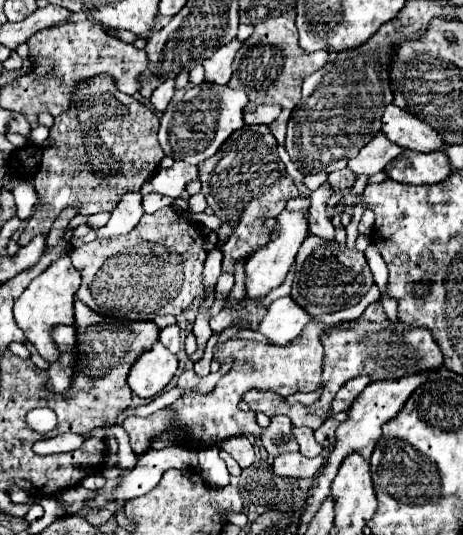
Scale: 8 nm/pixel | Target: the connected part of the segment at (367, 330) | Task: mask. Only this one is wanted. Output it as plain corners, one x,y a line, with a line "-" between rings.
361,316
359,320
351,322
351,326
341,324
327,330
327,334
323,336
323,346
325,346
325,360
323,360
323,392
319,402
315,402
313,406
303,406
303,404
295,404
295,406
287,406
281,396
273,394
273,392
259,392
259,390
251,390
243,396
243,400
249,404
249,408
253,412
263,412
269,418
273,414
287,414
293,422
293,426
309,426
313,430
317,430
325,418
327,418
327,410
329,404
333,400
333,394
337,394
339,386
343,386
349,378
355,378
357,374
369,374
371,380
381,380
381,378
399,378
405,374
413,374
413,372
421,372
421,370
431,370
431,368
441,368
443,366
443,354
437,346
437,342
433,340
433,336
429,334
429,330
425,328
411,328
411,326
403,326
399,324
391,324
389,320
383,322
371,322
369,318

